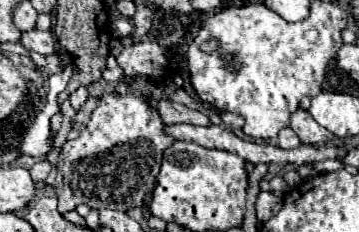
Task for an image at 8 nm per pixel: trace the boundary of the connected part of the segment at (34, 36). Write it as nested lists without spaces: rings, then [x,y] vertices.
[[[29,30],[29,32],[21,32],[19,44],[29,50],[29,52],[37,52],[43,56],[55,54],[55,38],[51,32],[41,32],[41,30]]]

